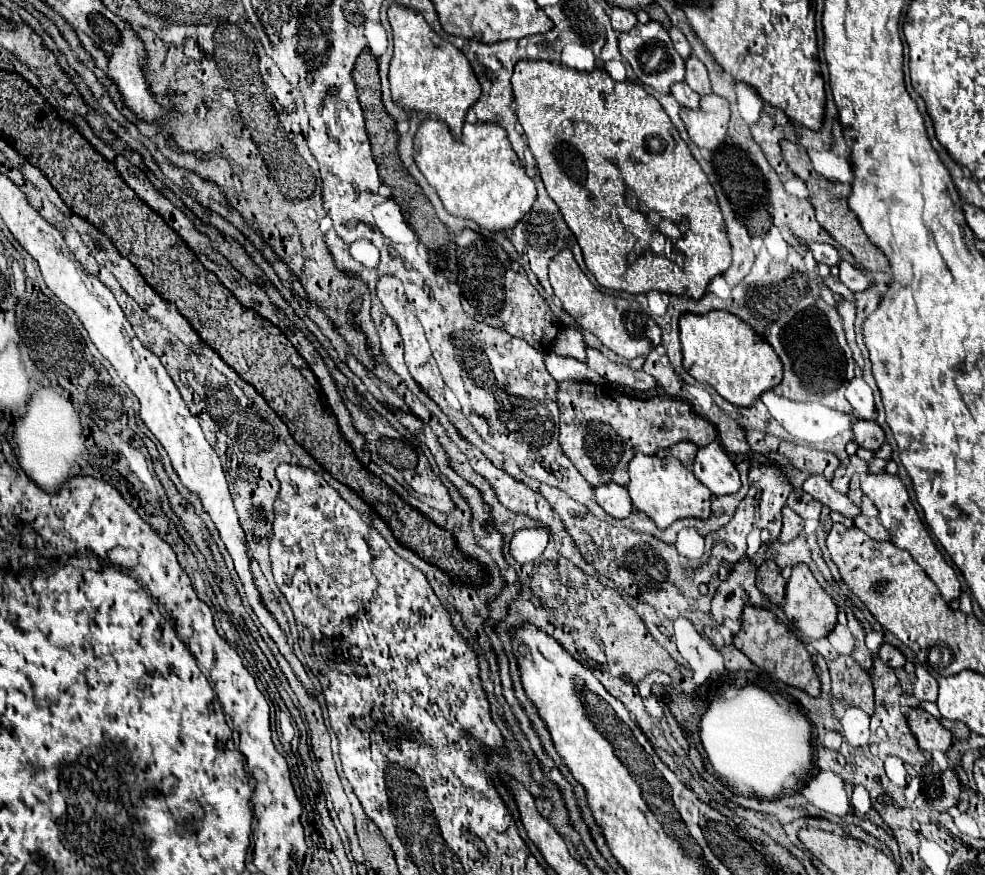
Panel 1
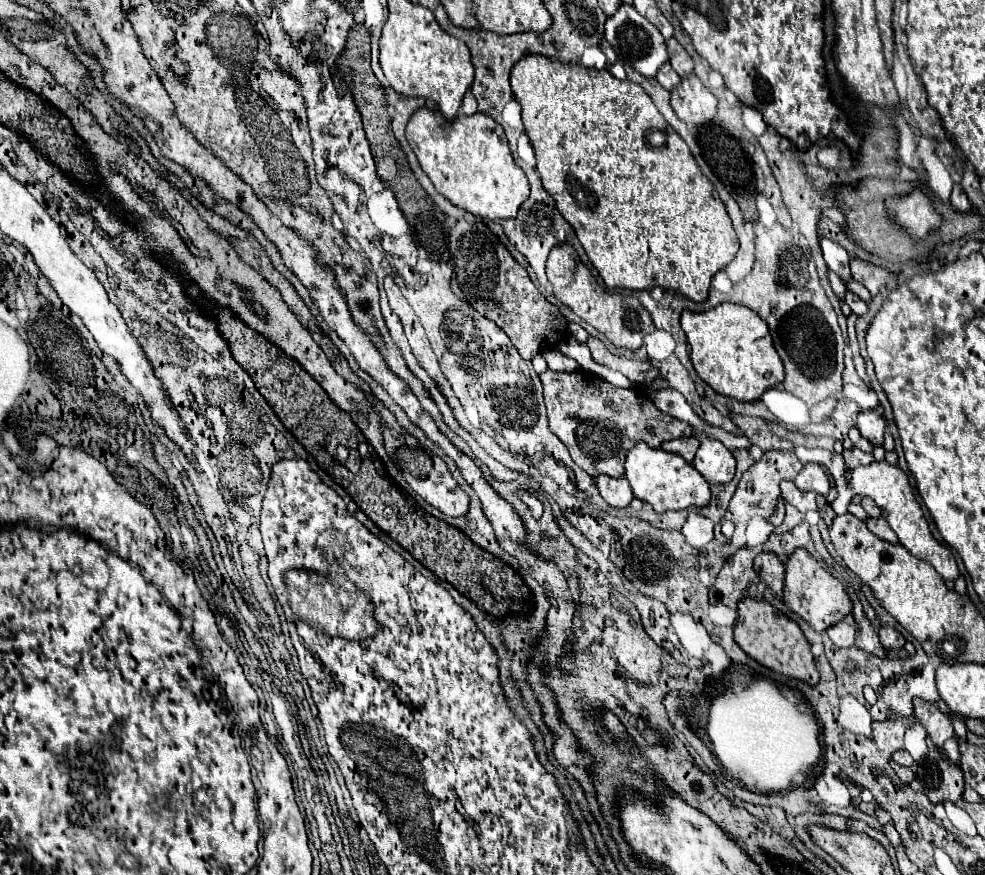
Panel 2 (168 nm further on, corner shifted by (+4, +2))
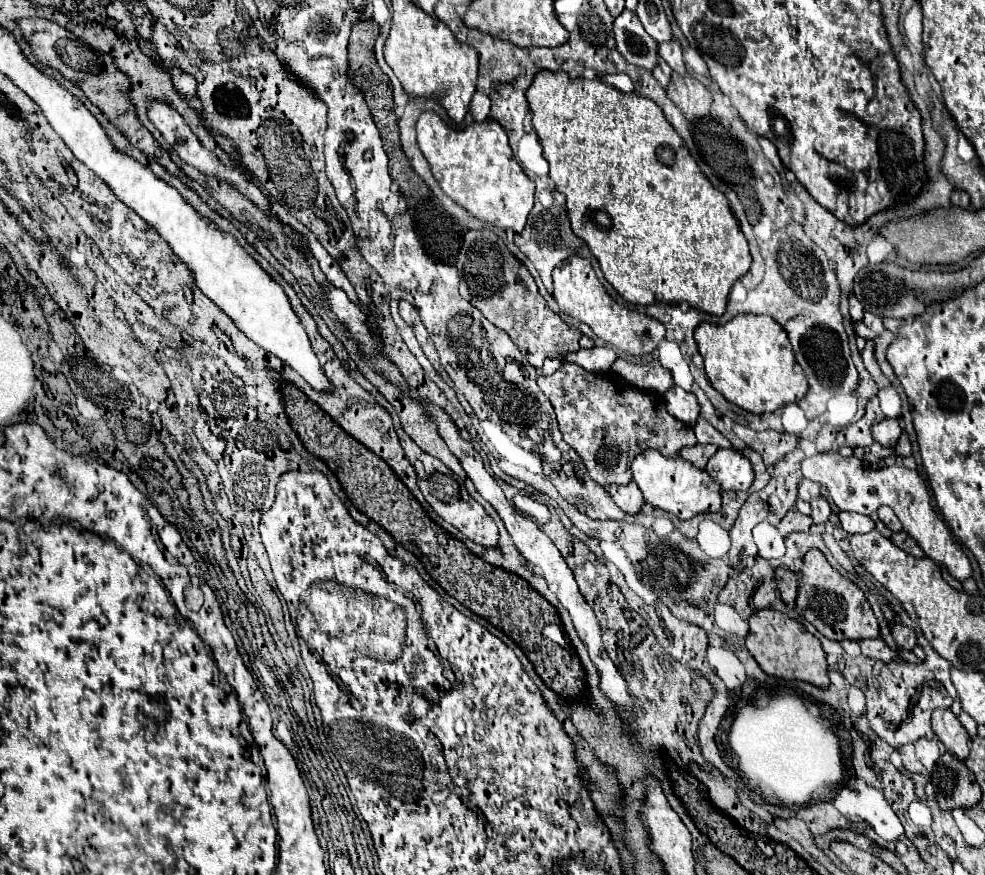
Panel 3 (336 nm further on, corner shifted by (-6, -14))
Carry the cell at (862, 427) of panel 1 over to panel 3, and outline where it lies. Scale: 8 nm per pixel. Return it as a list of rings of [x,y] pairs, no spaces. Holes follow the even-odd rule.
[[[884,418],[882,422],[872,426],[872,436],[874,440],[884,446],[884,448],[894,448],[898,438],[900,438],[900,424],[896,418]]]

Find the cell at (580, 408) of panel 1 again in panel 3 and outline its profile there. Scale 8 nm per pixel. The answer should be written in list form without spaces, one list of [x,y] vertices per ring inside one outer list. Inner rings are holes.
[[[570,362],[562,364],[552,376],[542,376],[542,374],[538,376],[540,390],[550,398],[550,402],[554,406],[554,412],[558,418],[558,428],[562,432],[564,442],[580,454],[590,478],[594,482],[602,484],[604,488],[608,488],[610,484],[620,484],[620,486],[628,484],[632,480],[632,470],[630,470],[632,460],[648,448],[660,450],[662,456],[672,458],[672,456],[678,456],[680,448],[696,444],[696,436],[694,436],[692,428],[680,420],[676,420],[674,416],[670,416],[664,406],[664,400],[660,396],[652,394],[652,398],[650,398],[642,390],[618,388],[608,378],[616,378],[616,374],[614,372],[588,372],[582,366],[570,364]]]

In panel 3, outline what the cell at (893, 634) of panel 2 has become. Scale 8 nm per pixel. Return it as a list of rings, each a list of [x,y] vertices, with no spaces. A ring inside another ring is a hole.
[[[894,624],[892,626],[892,636],[894,636],[894,642],[898,644],[898,648],[902,648],[902,650],[914,650],[914,646],[916,646],[916,634],[908,626]]]

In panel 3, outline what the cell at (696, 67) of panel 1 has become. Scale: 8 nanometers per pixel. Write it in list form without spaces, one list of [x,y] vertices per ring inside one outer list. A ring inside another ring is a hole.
[[[672,40],[668,44],[660,44],[658,52],[676,74],[686,74],[686,66],[682,60],[682,46],[678,44],[678,40]]]

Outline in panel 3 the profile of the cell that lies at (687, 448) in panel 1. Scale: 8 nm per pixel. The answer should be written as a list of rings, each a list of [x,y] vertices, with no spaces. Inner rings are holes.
[[[696,444],[696,446],[690,446],[690,448],[682,448],[680,450],[680,456],[684,458],[684,460],[688,460],[690,464],[694,464],[696,468],[704,468],[706,466],[706,462],[710,460],[710,456],[716,452],[718,448],[716,446],[700,446],[700,444]]]

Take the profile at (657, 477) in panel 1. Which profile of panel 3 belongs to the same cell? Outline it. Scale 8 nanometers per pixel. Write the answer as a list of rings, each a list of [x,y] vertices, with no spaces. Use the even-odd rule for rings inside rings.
[[[644,450],[642,454],[638,454],[634,458],[632,472],[634,472],[634,482],[638,484],[640,492],[644,494],[644,500],[650,506],[664,510],[676,518],[688,520],[702,512],[720,510],[720,486],[708,476],[706,470],[694,468],[690,462],[682,460],[680,456],[664,458],[656,450]]]

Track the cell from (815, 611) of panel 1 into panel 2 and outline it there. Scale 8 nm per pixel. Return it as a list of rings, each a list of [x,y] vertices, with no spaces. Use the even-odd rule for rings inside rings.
[[[796,548],[786,560],[786,580],[784,580],[782,600],[792,612],[802,616],[816,632],[834,626],[846,614],[852,612],[852,600],[844,584],[838,578],[834,578],[828,570],[824,570],[804,548]]]

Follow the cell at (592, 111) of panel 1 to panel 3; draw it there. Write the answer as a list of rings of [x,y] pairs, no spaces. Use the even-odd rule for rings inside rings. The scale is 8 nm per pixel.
[[[542,70],[540,74],[536,74],[534,82],[526,90],[526,100],[528,100],[530,112],[532,112],[532,128],[538,134],[542,148],[546,150],[546,162],[550,164],[550,178],[556,182],[556,190],[566,196],[566,210],[568,210],[568,218],[572,224],[572,232],[588,244],[590,252],[600,262],[604,278],[612,284],[612,288],[630,304],[648,306],[648,304],[656,304],[656,302],[666,302],[666,304],[688,302],[690,306],[700,308],[712,316],[722,316],[726,310],[726,300],[728,300],[728,292],[730,292],[732,284],[736,280],[740,280],[750,268],[752,258],[748,252],[748,242],[746,242],[744,234],[740,232],[738,220],[734,218],[726,196],[722,192],[718,192],[708,182],[708,178],[700,172],[700,168],[694,162],[694,158],[690,156],[688,148],[682,148],[684,142],[682,142],[680,134],[668,124],[660,106],[648,98],[634,94],[634,92],[622,94],[614,86],[608,86],[600,80],[570,78],[566,72],[550,72],[550,70]]]

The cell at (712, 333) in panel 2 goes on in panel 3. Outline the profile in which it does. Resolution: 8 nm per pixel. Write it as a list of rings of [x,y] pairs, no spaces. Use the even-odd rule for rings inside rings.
[[[738,314],[726,324],[704,322],[696,328],[694,338],[712,388],[746,412],[774,412],[784,404],[798,402],[808,390],[808,382],[800,364],[794,360],[784,328],[770,316]]]

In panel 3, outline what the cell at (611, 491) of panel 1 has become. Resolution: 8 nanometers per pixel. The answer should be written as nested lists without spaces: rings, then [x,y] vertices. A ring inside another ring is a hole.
[[[630,482],[630,484],[626,484],[626,486],[608,486],[606,488],[608,490],[608,494],[612,496],[612,500],[614,500],[614,504],[622,510],[622,512],[626,512],[626,514],[630,514],[630,516],[636,516],[638,512],[640,512],[640,508],[644,506],[644,498],[642,498],[642,492],[638,490],[638,486],[634,484],[634,482]]]

